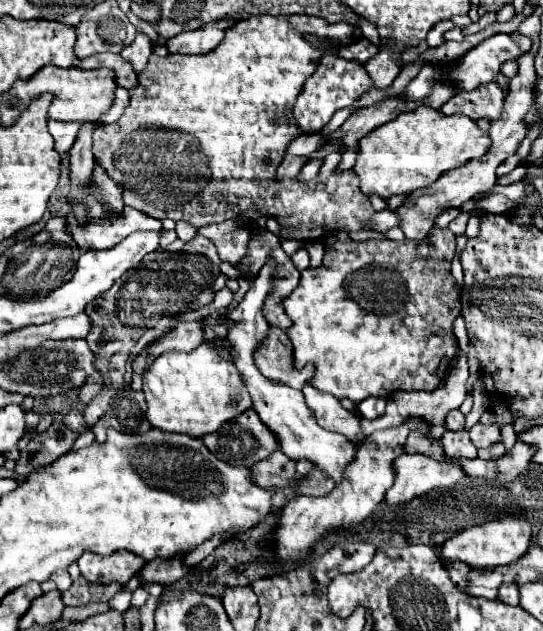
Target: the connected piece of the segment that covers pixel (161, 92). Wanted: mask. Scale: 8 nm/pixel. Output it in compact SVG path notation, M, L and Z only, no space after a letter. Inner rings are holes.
M251 16L247 20L239 20L237 26L227 30L223 42L215 50L211 50L209 54L201 54L201 56L169 54L165 58L161 58L157 54L151 54L147 68L143 72L139 72L139 86L129 90L131 102L129 102L127 110L123 112L123 116L115 124L99 124L97 126L97 132L93 134L93 154L95 154L97 162L105 168L105 172L121 184L125 204L135 208L135 210L141 210L147 216L157 218L157 220L171 218L175 222L179 222L179 220L189 222L189 218L193 216L193 222L195 222L193 226L201 228L201 226L217 224L217 222L223 222L223 220L249 222L251 218L255 218L253 212L259 210L261 216L277 218L277 222L281 224L281 234L285 238L297 238L297 240L305 240L305 242L317 240L317 238L321 238L325 234L339 232L339 230L343 230L343 232L361 230L361 226L369 222L369 218L373 216L375 210L373 210L371 202L361 196L363 192L359 192L359 180L353 180L353 196L335 196L333 194L333 186L329 186L329 182L325 182L319 188L287 188L287 180L283 182L283 180L277 178L277 166L281 164L281 160L283 160L283 156L287 152L289 142L303 134L303 132L299 132L299 126L295 124L295 118L291 116L291 108L295 106L295 100L297 100L305 80L315 72L319 60L327 54L329 48L341 48L341 46L349 46L353 42L357 42L357 38L355 38L353 26L347 24L347 22L329 24L323 18L315 18L315 16ZM307 34L325 38L325 44L321 44L321 48L311 46L311 42L305 40ZM225 207L231 209L231 218L225 218Z

